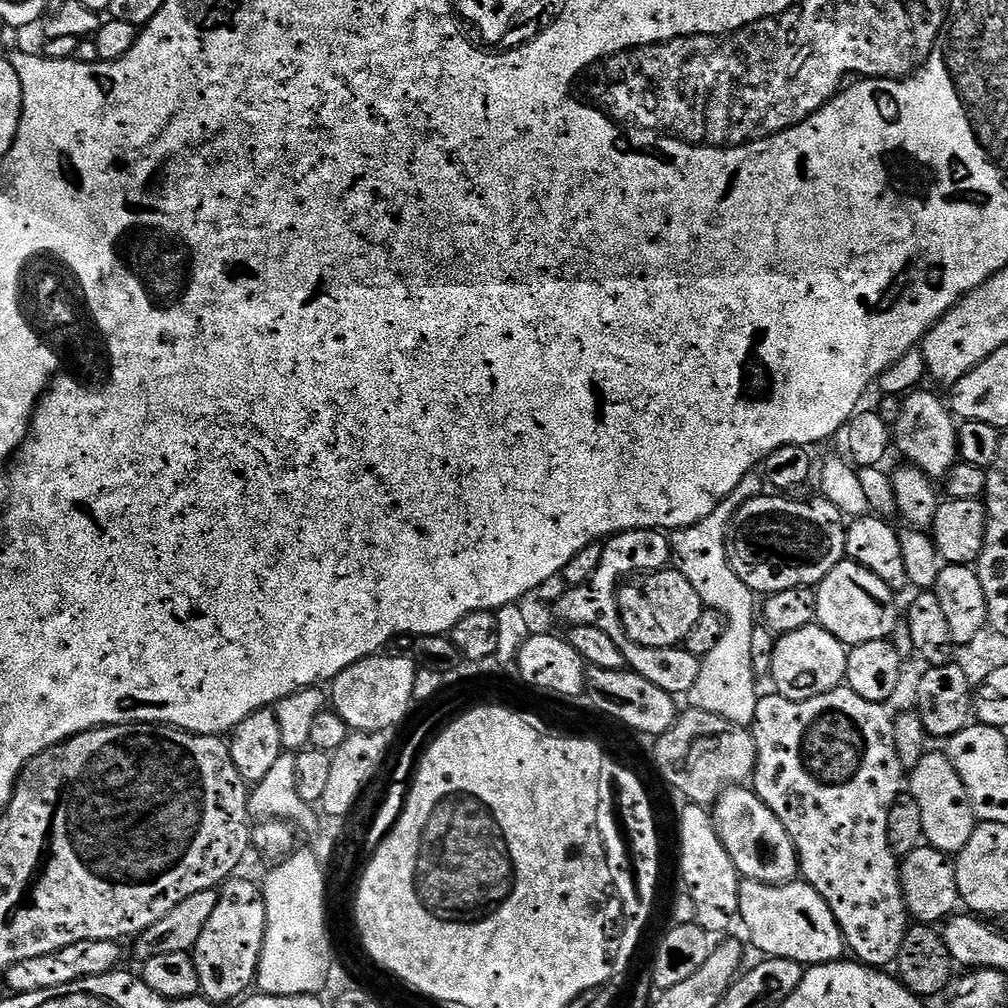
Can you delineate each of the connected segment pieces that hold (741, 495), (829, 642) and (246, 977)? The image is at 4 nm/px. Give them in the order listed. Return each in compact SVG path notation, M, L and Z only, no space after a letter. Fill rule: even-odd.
M759 471L748 473L736 489L719 504L702 522L691 524L671 533L672 560L676 571L682 573L698 590L698 598L705 609L720 613L724 618L724 633L718 638L718 646L703 656L698 670L698 682L687 692L686 700L691 707L718 714L729 725L751 725L756 716L758 678L754 674L754 662L750 660L750 646L758 627L758 596L734 574L728 557L728 530L732 527L732 515L748 500L765 491L766 481Z
M817 623L794 630L777 639L771 683L776 683L775 691L787 700L818 698L818 694L826 694L845 683L848 654L849 649L843 642Z
M229 878L219 889L218 906L206 922L190 955L198 970L200 992L213 1005L239 1001L255 985L258 962L266 938L266 902L259 883Z

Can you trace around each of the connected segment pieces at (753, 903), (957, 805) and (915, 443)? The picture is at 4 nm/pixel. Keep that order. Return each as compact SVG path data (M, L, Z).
M797 878L791 884L763 884L757 880L741 879L740 882L740 914L739 919L744 920L748 927L748 936L758 951L764 952L765 957L790 958L794 962L811 966L813 964L835 964L845 959L846 945L844 935L830 910L826 906L826 898L814 890L814 886L805 884L803 879Z
M926 751L907 777L906 788L914 802L918 802L918 810L922 810L922 830L926 844L947 854L964 849L978 821L974 806L970 806L970 794L966 794L966 786L958 776L958 770L954 770L948 755L943 751Z
M913 390L902 400L902 414L894 426L894 448L905 456L913 468L921 468L933 481L945 479L948 472L958 463L957 429L949 405L937 397L937 393Z

